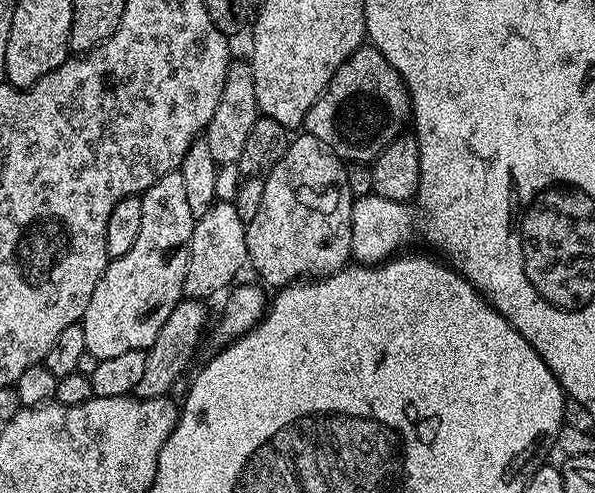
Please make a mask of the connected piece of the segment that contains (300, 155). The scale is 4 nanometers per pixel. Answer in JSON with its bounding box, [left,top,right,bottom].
[246,132,353,288]

